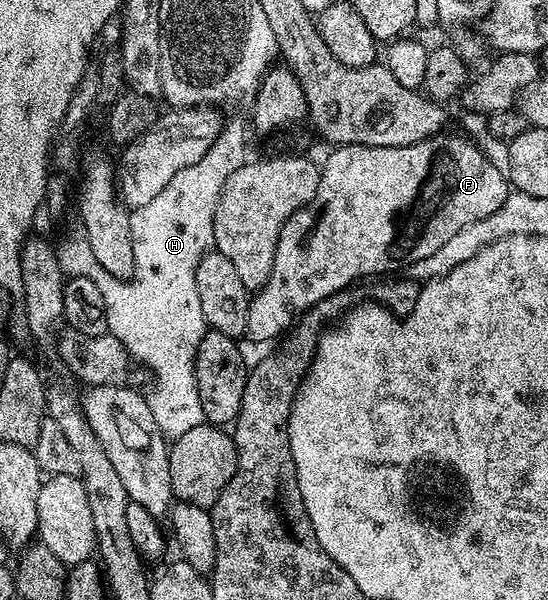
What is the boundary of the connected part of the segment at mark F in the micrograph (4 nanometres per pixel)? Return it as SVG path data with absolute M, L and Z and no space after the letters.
M443 132L433 134L431 138L420 140L416 144L408 144L400 148L391 146L339 146L331 149L330 155L323 161L320 166L318 176L318 187L312 199L307 206L301 206L294 211L286 223L280 227L280 236L276 244L272 268L268 280L262 285L261 290L257 291L251 297L250 307L246 313L246 333L247 339L251 338L254 342L270 342L273 338L278 338L294 322L294 314L290 310L306 310L309 306L314 306L317 302L322 302L325 298L333 296L337 290L345 288L349 282L354 282L357 278L369 279L371 276L386 276L391 272L401 271L403 268L410 267L414 261L422 260L424 257L432 256L438 248L444 246L449 239L464 224L478 221L481 218L488 217L489 214L495 213L498 206L505 200L508 193L508 178L501 169L498 170L482 155L482 150L478 146L473 146L466 138L461 138L458 134Z

